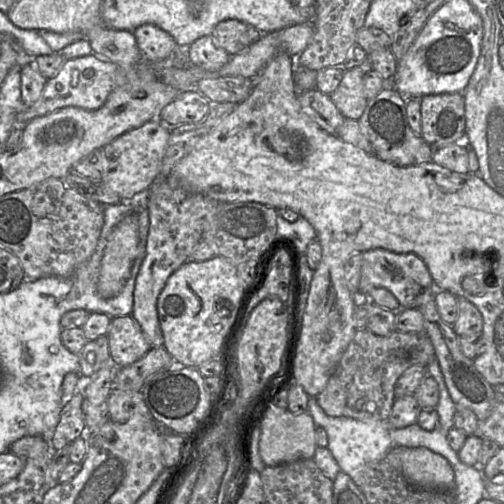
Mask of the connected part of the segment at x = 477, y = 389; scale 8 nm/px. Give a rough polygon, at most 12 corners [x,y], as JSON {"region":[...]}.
{"region":[[435,298],[420,309],[455,406],[478,421],[492,413],[493,386],[440,317]]}

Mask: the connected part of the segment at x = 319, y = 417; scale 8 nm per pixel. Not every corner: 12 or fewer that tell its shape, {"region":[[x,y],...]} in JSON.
{"region":[[309,397],[327,433],[313,460],[334,480],[359,487],[362,471],[394,447],[388,422],[332,417]]}

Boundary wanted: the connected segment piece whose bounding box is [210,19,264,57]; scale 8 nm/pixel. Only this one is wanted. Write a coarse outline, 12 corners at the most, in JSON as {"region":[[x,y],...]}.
{"region":[[224,20],[211,37],[231,57],[264,35],[239,20]]}

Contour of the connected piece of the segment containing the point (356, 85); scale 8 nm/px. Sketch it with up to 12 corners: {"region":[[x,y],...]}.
{"region":[[345,71],[328,96],[346,119],[358,121],[368,104],[364,73]]}

